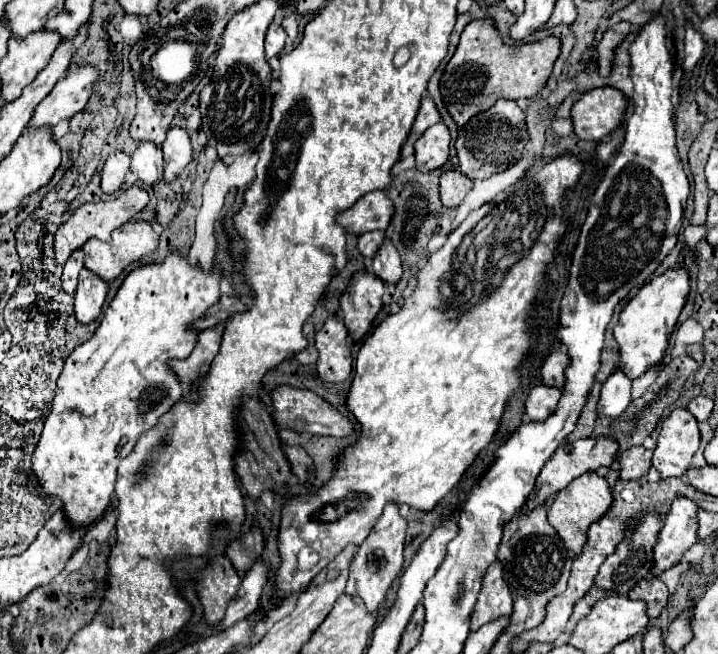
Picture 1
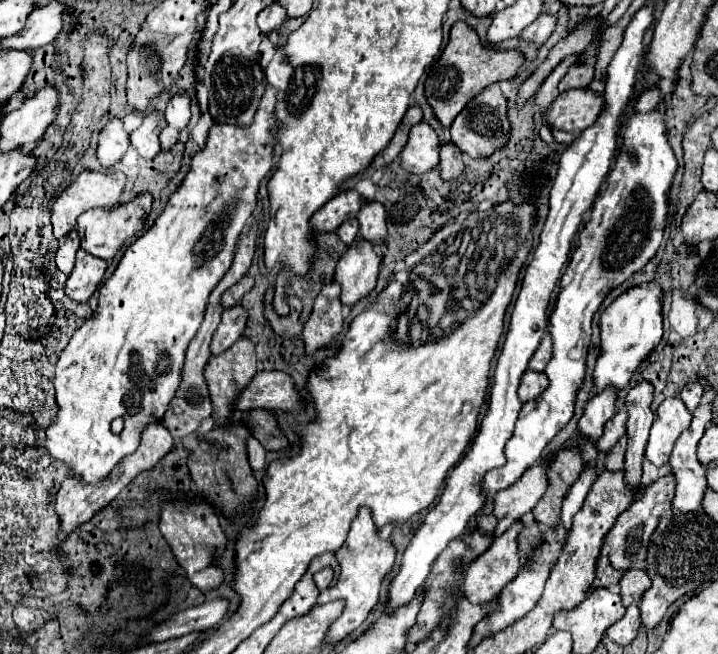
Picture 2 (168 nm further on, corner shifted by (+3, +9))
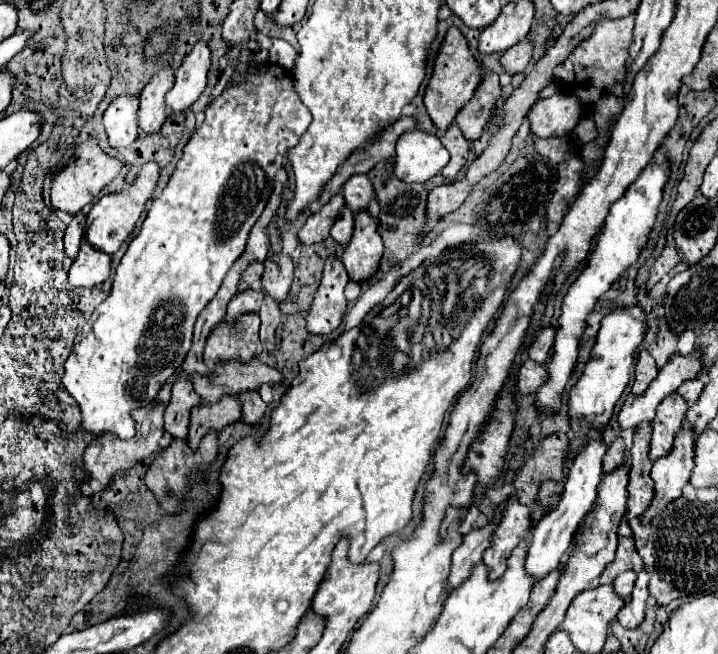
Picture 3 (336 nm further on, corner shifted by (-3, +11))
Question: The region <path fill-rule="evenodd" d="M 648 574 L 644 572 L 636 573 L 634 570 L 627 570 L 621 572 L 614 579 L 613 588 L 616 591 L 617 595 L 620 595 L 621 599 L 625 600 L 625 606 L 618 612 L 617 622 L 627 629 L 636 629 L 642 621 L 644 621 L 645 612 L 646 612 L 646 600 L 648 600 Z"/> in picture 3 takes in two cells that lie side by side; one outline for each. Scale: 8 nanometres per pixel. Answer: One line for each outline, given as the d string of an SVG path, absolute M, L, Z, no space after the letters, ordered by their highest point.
M634 570L621 572L621 574L618 574L616 579L614 579L613 588L617 595L620 595L621 599L624 599L625 602L631 599L633 585L635 585L636 580L637 573Z
M637 573L637 580L633 585L631 599L625 603L624 608L618 612L617 622L627 629L636 629L644 621L646 612L646 600L648 600L648 574Z

